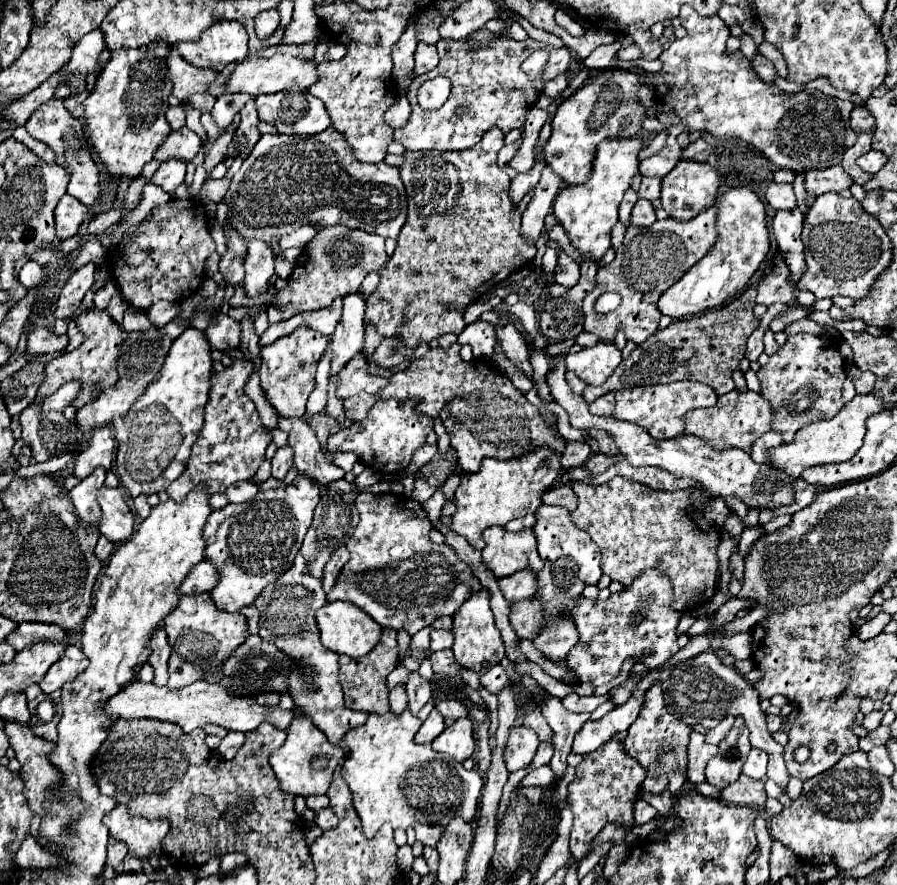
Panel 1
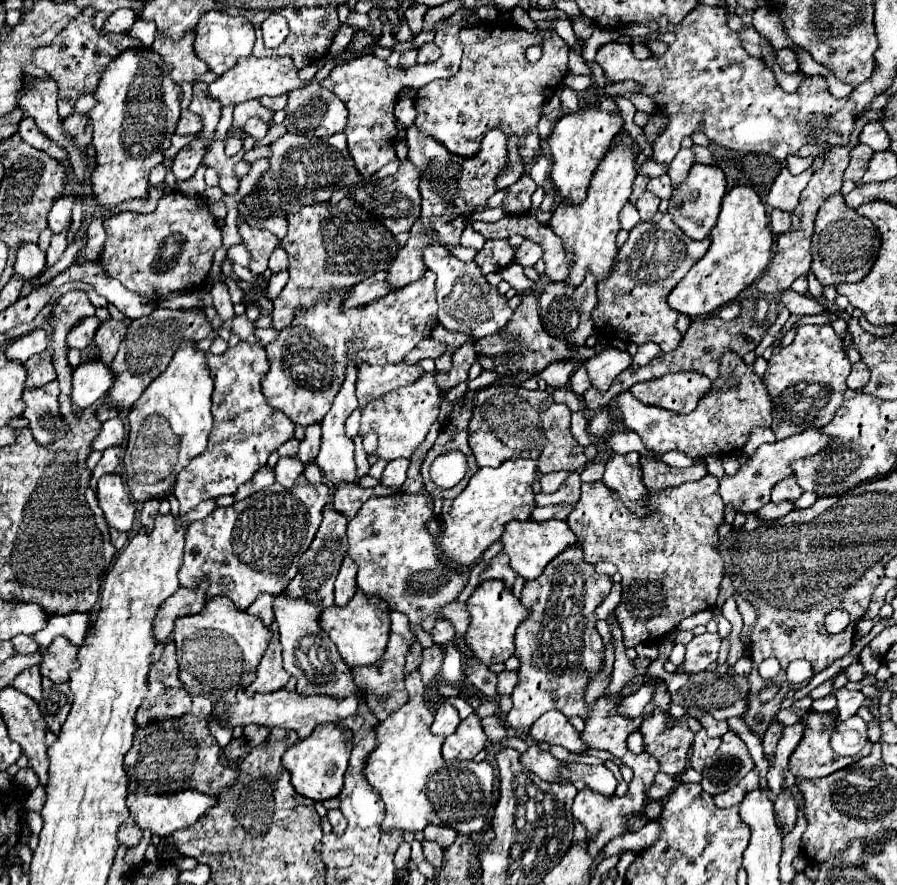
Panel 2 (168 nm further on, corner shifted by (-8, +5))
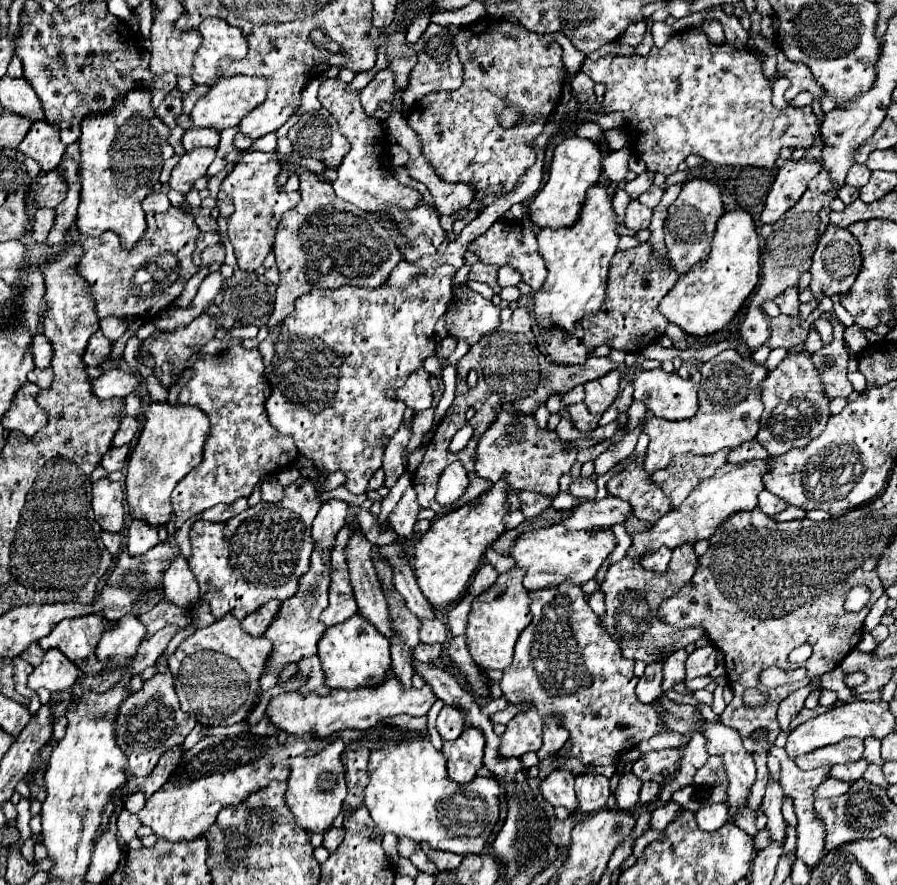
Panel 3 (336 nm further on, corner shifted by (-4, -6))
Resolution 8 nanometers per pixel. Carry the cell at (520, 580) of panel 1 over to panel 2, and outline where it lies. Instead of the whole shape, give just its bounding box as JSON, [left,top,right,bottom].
[479,552,515,588]

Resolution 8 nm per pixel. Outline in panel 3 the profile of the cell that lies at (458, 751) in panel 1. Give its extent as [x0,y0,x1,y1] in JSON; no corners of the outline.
[443,727,485,783]

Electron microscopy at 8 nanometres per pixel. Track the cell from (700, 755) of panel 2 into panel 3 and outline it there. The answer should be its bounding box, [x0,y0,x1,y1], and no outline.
[660,731,709,802]

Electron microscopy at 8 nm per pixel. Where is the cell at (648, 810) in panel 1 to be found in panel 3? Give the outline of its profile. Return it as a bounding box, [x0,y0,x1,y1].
[651,801,679,829]

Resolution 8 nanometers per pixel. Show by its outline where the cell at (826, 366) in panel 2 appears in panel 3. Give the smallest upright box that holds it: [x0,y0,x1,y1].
[757,349,829,455]

